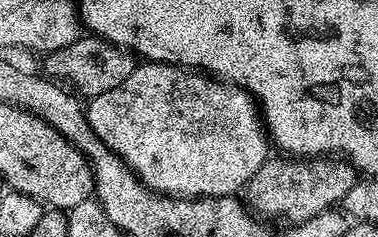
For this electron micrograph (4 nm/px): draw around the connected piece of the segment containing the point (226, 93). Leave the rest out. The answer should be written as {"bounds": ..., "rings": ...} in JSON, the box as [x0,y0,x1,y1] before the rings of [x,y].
{"bounds":[85,61,269,198],"rings":[[[144,61],[142,64],[136,65],[135,70],[133,72],[129,72],[129,76],[125,76],[125,80],[121,80],[121,84],[117,84],[117,88],[109,88],[109,92],[101,92],[101,96],[90,99],[90,101],[86,103],[85,109],[87,111],[87,122],[93,128],[93,132],[97,135],[97,137],[99,137],[101,141],[105,143],[105,145],[109,147],[110,150],[115,153],[116,156],[118,156],[118,158],[120,158],[120,160],[123,161],[131,171],[135,173],[135,177],[138,178],[148,190],[153,190],[156,194],[166,194],[169,198],[225,198],[228,196],[238,195],[240,191],[246,187],[247,181],[255,175],[257,168],[261,168],[265,165],[269,157],[269,151],[267,151],[267,146],[269,147],[269,135],[264,127],[263,116],[259,113],[259,108],[255,99],[239,86],[230,86],[228,82],[198,73],[194,70],[186,69],[182,66],[170,66],[164,62]]]}

